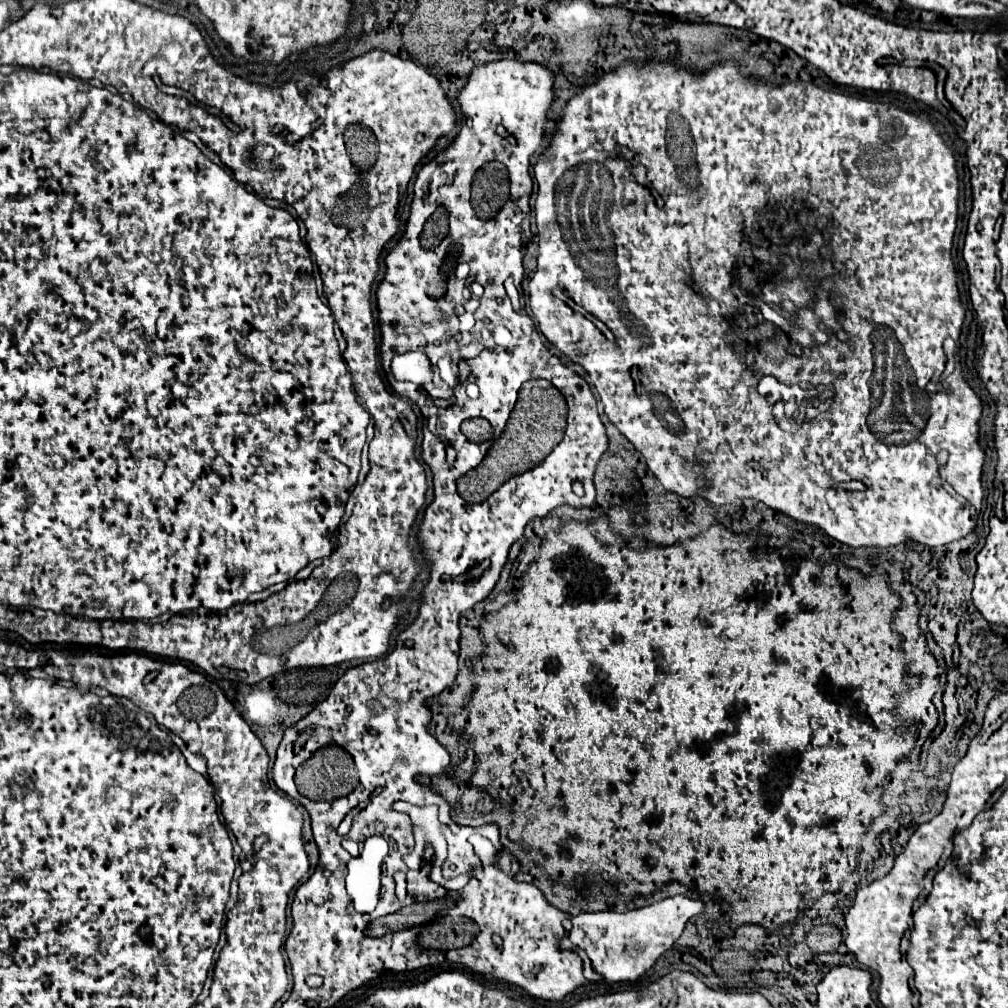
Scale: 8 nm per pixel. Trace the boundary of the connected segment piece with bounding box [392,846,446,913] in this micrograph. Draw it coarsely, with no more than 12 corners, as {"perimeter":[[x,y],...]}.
{"perimeter":[[427,846],[423,867],[407,873],[407,898],[393,900],[392,913],[443,896],[445,889],[427,878],[433,846]]}

